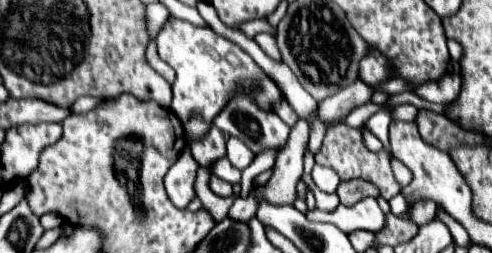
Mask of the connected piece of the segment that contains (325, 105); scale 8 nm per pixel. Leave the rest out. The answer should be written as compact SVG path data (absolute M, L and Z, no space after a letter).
M357 79L353 85L321 101L315 109L315 117L325 125L335 125L343 117L347 117L355 107L361 107L363 103L367 103L371 95L373 95L373 89L365 85L361 79Z

